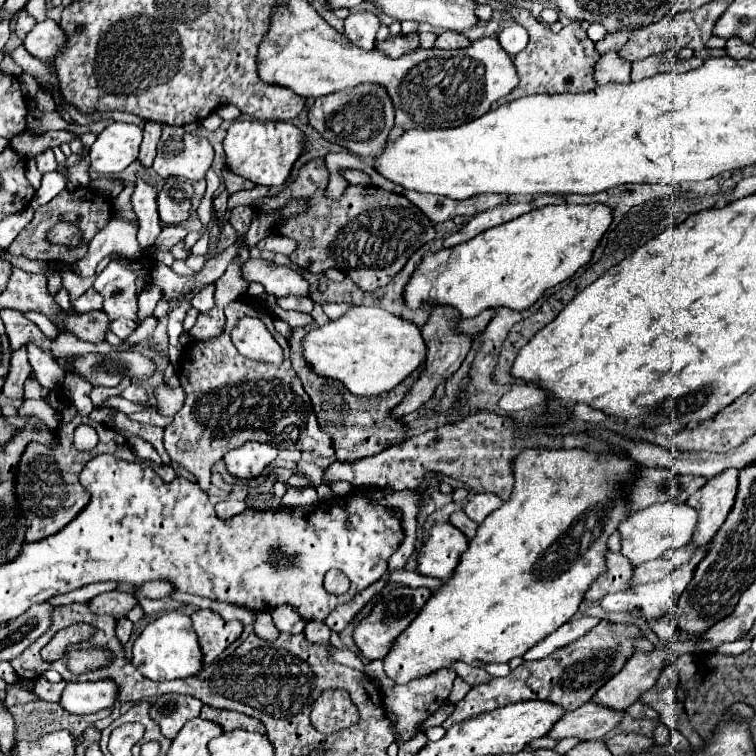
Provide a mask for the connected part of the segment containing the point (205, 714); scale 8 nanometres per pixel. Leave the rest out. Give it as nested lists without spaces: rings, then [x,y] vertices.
[[[202,706],[200,718],[212,720],[212,722],[220,724],[222,730],[236,730],[236,728],[242,728],[242,730],[248,730],[248,732],[262,732],[262,734],[266,732],[266,728],[262,726],[262,722],[258,722],[256,718],[250,718],[250,716],[240,714],[240,712],[218,710],[218,708],[212,708],[212,706]]]

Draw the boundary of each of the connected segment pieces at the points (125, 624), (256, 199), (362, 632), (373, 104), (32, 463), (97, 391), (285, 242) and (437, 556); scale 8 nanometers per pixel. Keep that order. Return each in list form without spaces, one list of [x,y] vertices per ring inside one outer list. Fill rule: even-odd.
[[[127,618],[117,621],[116,634],[121,645],[124,645],[130,638],[133,630],[133,623]]]
[[[254,186],[252,190],[240,190],[228,198],[228,206],[240,206],[240,204],[256,206],[268,196],[268,192],[270,192],[270,188],[266,188],[266,186]]]
[[[394,586],[392,590],[384,592],[380,602],[372,608],[370,616],[366,616],[354,628],[354,642],[362,650],[362,654],[370,660],[384,658],[390,652],[390,646],[396,642],[398,634],[402,634],[402,630],[406,630],[406,626],[410,626],[410,622],[420,614],[430,594],[432,594],[430,588],[410,588],[410,586]]]
[[[364,84],[318,98],[308,108],[308,122],[328,142],[338,144],[360,158],[376,158],[384,150],[388,134],[394,126],[394,108],[384,88]]]
[[[76,416],[72,422],[62,422],[60,428],[56,430],[56,440],[52,446],[44,446],[40,442],[30,442],[18,462],[16,468],[16,480],[14,480],[14,494],[16,494],[16,506],[20,514],[26,518],[26,542],[36,542],[42,538],[48,538],[56,532],[60,532],[86,504],[88,504],[88,492],[80,486],[78,474],[86,466],[88,460],[92,460],[98,454],[112,454],[116,458],[122,458],[126,462],[140,462],[142,458],[134,456],[126,438],[110,428],[108,432],[102,432],[102,428],[108,428],[106,424],[98,424],[90,418]],[[78,424],[90,424],[96,428],[100,442],[94,450],[90,452],[80,452],[72,444],[72,432]]]
[[[126,380],[120,382],[120,384],[114,388],[94,386],[90,393],[90,398],[92,402],[94,402],[94,406],[98,408],[98,406],[102,406],[102,400],[106,400],[106,398],[110,398],[110,396],[120,396],[120,392],[122,392],[126,386],[130,386],[130,382],[126,382]]]
[[[266,236],[264,240],[258,242],[258,248],[266,248],[272,252],[280,252],[280,254],[290,256],[296,250],[296,244],[292,242],[292,238],[286,238],[286,236]]]
[[[450,522],[434,524],[430,538],[418,554],[418,572],[440,580],[452,578],[462,554],[468,550],[468,538]]]

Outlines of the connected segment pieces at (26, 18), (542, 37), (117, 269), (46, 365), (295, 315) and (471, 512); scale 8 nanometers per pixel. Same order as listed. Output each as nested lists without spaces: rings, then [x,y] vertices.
[[[23,8],[17,13],[15,33],[20,39],[24,40],[35,24],[35,19],[26,12],[26,8]]]
[[[512,8],[510,18],[518,20],[530,34],[528,46],[516,54],[514,66],[520,78],[520,84],[506,96],[500,98],[500,102],[494,102],[494,108],[500,104],[506,104],[510,100],[528,96],[528,94],[562,94],[562,92],[588,92],[596,86],[592,78],[592,66],[600,58],[600,54],[594,50],[594,42],[588,38],[586,30],[572,22],[564,26],[558,34],[554,34],[550,28],[540,24],[528,10]]]
[[[110,262],[94,280],[94,288],[104,296],[104,312],[116,318],[138,318],[138,294],[136,276],[122,268],[118,262]]]
[[[32,342],[28,344],[28,352],[30,352],[30,364],[34,368],[34,376],[36,376],[40,385],[48,388],[48,390],[60,390],[64,376],[60,376],[58,362],[54,358],[50,358],[48,354],[44,354]]]
[[[274,306],[270,312],[272,312],[276,318],[288,322],[292,328],[306,326],[306,324],[310,324],[310,322],[314,320],[310,314],[304,314],[304,312],[298,312],[298,310],[284,310],[284,308],[280,308],[280,306]]]
[[[474,494],[466,506],[464,506],[464,512],[474,520],[474,522],[482,522],[490,512],[494,512],[496,508],[502,506],[502,500],[496,496],[496,494]]]

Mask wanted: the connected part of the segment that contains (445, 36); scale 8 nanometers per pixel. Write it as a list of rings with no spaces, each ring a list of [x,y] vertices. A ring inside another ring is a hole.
[[[446,30],[446,32],[442,32],[438,36],[436,46],[438,48],[466,48],[466,46],[470,46],[470,40],[464,34],[460,34],[460,32]]]

